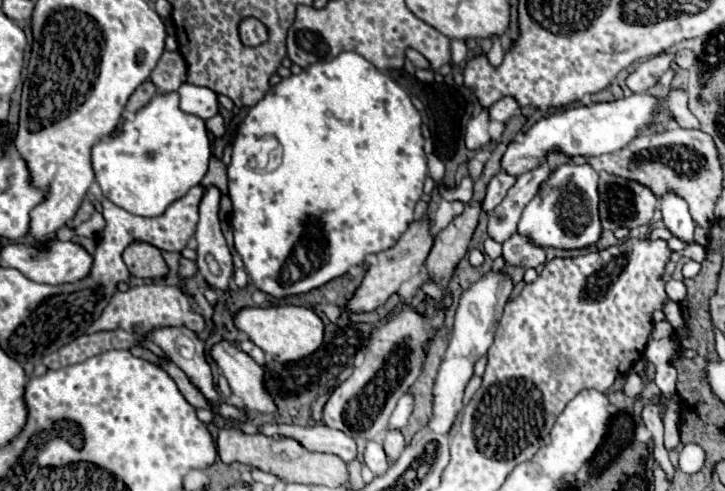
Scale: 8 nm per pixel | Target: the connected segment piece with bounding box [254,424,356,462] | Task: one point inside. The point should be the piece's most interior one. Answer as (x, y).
(317, 438)

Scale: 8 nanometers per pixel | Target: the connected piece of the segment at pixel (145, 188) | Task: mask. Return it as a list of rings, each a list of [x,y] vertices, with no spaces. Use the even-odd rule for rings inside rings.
[[[166,92],[156,94],[148,102],[148,106],[140,108],[134,120],[126,120],[120,134],[104,138],[92,148],[92,168],[104,196],[110,198],[114,204],[138,216],[160,216],[168,208],[168,204],[172,204],[180,196],[186,196],[192,186],[202,182],[208,170],[210,156],[212,148],[206,122],[180,110],[178,92]]]

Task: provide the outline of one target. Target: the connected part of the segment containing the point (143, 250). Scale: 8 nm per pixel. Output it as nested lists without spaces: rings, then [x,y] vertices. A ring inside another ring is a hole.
[[[132,242],[124,250],[124,264],[128,266],[130,274],[136,278],[156,278],[168,272],[168,266],[160,250],[144,242]]]

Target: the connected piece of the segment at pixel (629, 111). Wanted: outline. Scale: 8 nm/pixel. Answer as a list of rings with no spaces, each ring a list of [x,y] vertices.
[[[632,94],[630,98],[622,98],[616,102],[592,104],[592,106],[576,106],[570,110],[556,112],[540,122],[536,122],[526,134],[522,142],[512,142],[502,158],[502,170],[514,176],[520,176],[532,168],[536,168],[548,150],[562,150],[568,156],[598,156],[624,148],[630,140],[634,140],[636,130],[648,128],[648,120],[652,116],[654,98],[648,94]]]

